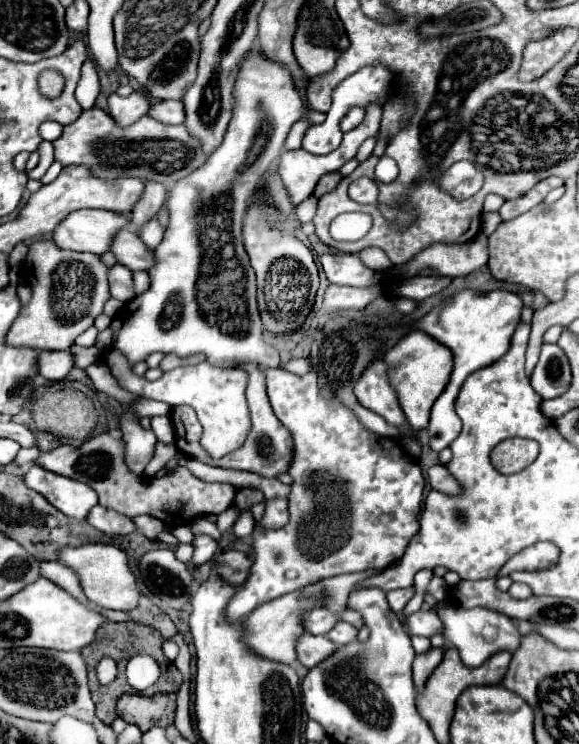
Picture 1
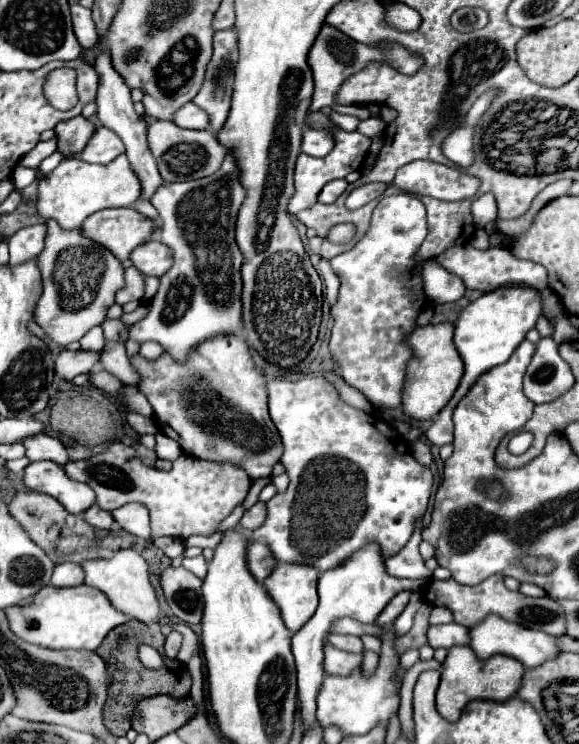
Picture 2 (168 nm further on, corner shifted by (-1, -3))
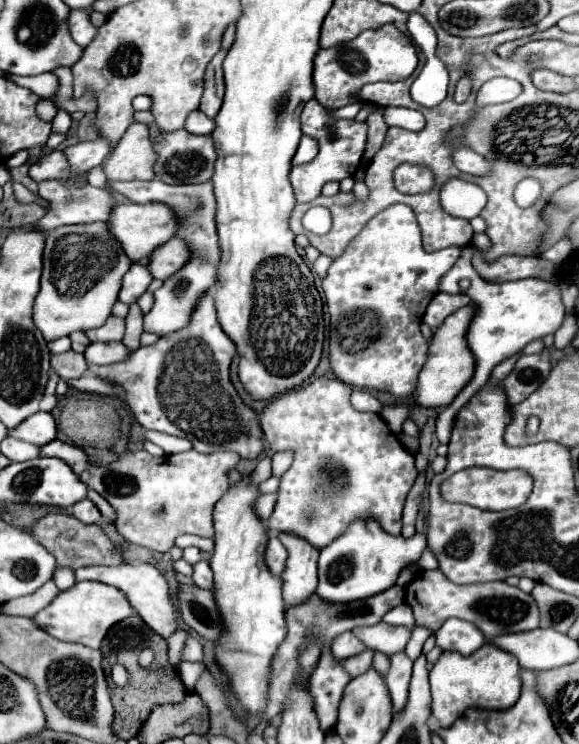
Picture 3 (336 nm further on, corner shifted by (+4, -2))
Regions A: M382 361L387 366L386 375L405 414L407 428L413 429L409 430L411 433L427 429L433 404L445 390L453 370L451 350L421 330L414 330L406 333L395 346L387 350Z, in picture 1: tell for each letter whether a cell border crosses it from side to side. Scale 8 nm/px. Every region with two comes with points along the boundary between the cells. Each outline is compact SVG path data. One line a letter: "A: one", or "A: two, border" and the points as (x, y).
A: one

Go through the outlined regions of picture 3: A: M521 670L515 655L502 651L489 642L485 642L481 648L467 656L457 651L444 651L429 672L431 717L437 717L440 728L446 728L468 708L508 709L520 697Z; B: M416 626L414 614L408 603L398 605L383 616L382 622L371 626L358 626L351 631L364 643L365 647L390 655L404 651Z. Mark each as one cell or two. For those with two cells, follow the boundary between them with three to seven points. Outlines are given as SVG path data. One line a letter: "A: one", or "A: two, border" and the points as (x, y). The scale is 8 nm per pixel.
A: one
B: two, border (382, 622), (384, 621), (395, 626), (404, 626), (410, 630)

